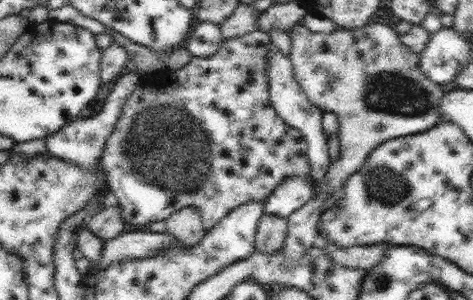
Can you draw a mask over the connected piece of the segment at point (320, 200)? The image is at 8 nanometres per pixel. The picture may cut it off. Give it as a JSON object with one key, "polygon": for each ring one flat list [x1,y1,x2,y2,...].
{"polygon":[[301,21,290,29,291,52,288,56,293,63,295,80,307,93,309,100,323,112,332,112,339,122,340,147,339,158,330,165,325,177,318,184,318,194,308,200,300,209,288,217,288,232,285,244,281,248,285,255,285,263,291,265,299,261,309,248,318,243,318,221,322,208,334,191,342,189,344,183,359,171,368,160,371,152,386,140,400,136,416,135,434,127,441,114,441,100,446,92,441,86,421,73,419,55,401,41,395,28,382,23,371,23,361,28,346,29,337,27,331,33,309,30]]}

